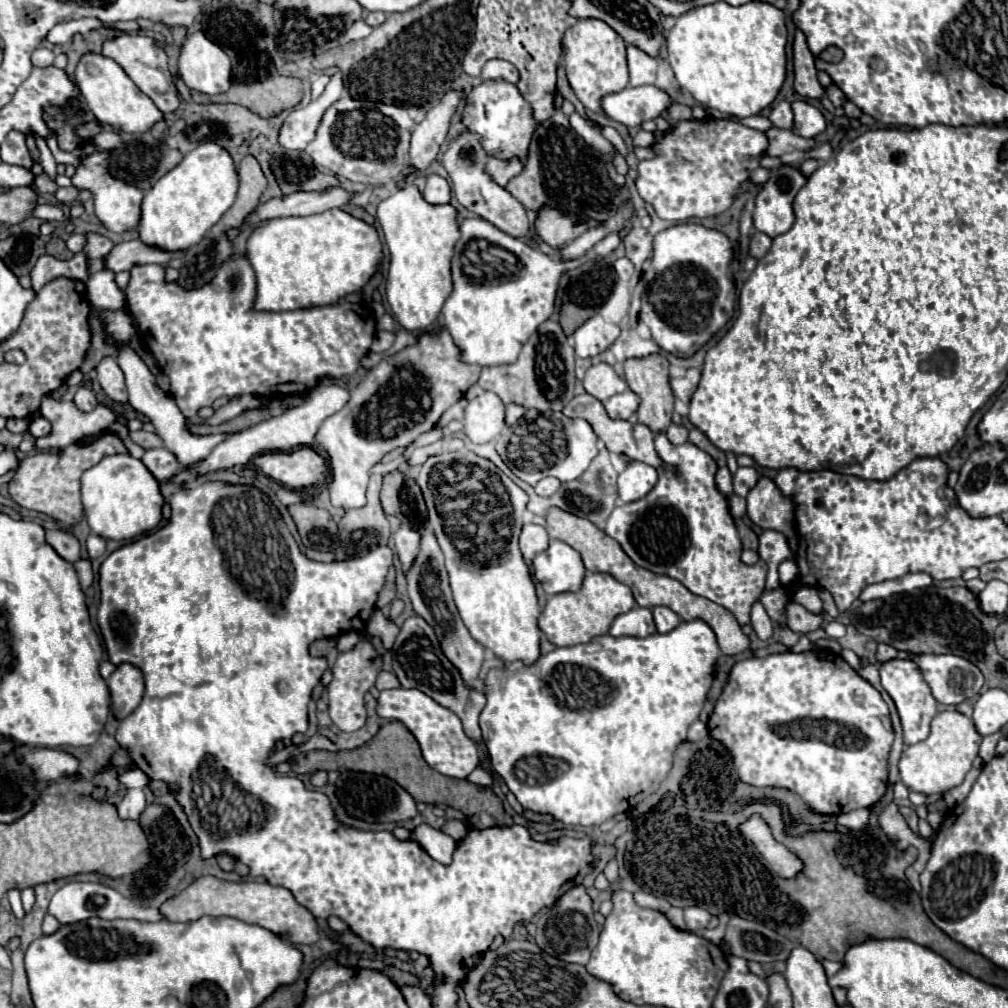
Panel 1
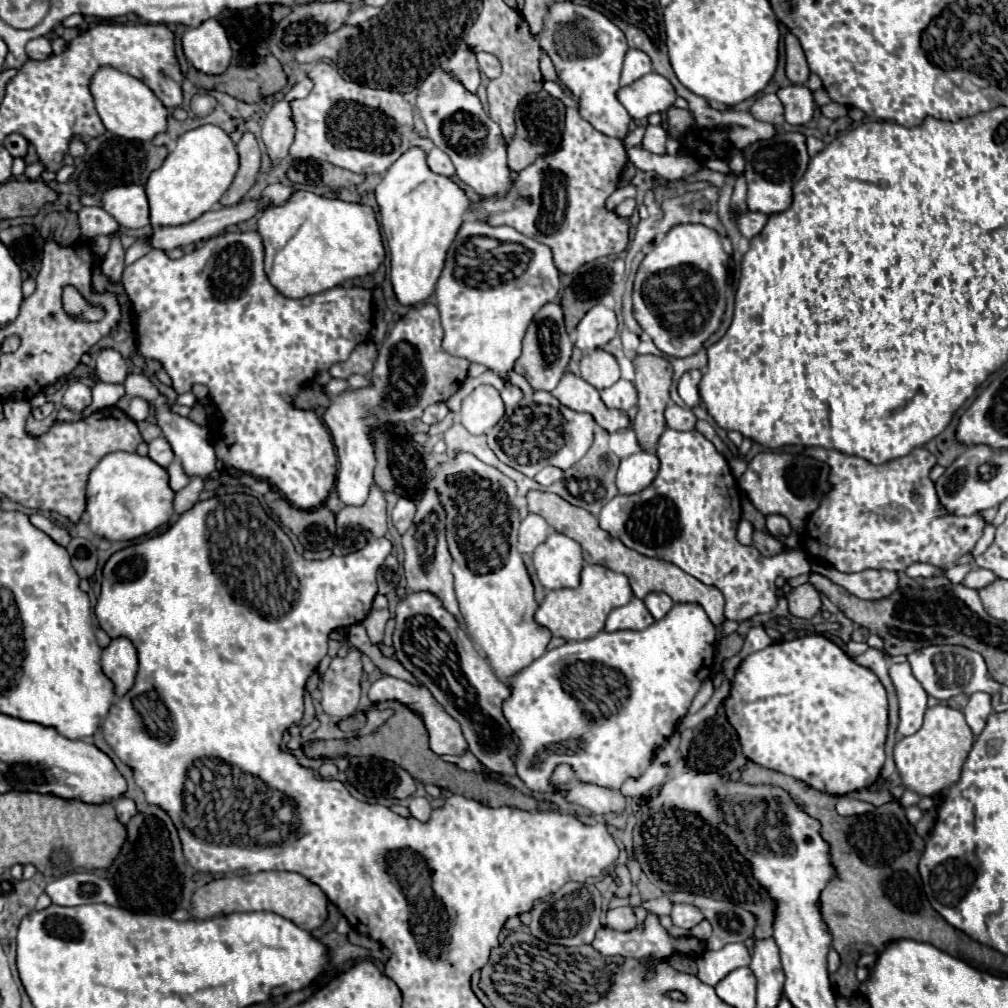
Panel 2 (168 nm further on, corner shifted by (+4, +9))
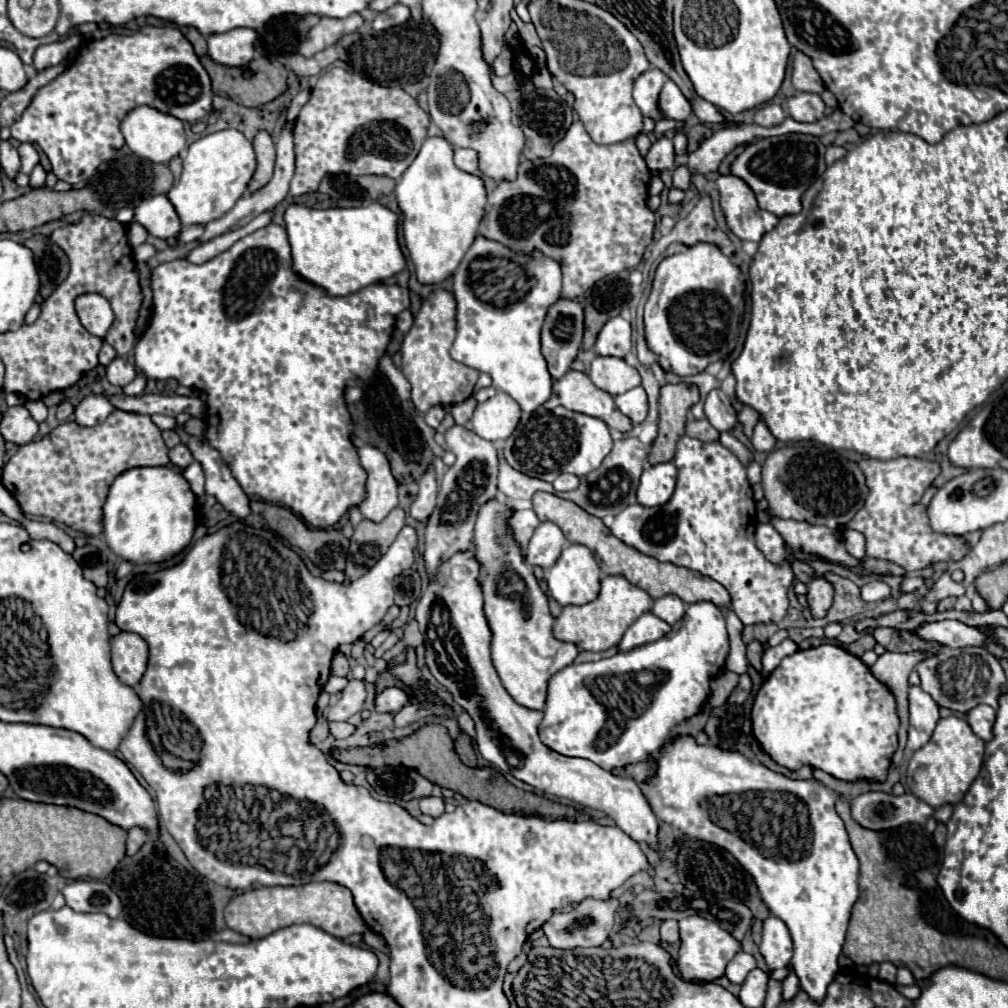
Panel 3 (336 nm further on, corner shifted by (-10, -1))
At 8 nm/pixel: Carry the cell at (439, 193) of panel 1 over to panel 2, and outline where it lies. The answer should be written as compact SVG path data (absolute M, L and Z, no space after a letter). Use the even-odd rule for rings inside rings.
M432 148L432 152L428 154L428 166L434 174L440 174L440 176L454 176L454 166L452 162L448 160L448 156L440 150L440 148Z

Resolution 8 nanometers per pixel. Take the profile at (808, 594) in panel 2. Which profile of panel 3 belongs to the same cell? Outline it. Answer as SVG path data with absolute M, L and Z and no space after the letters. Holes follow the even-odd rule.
M824 576L814 578L814 580L808 584L808 594L806 594L806 598L808 598L808 604L810 604L810 608L812 608L814 618L826 616L826 610L828 610L830 604L832 604L832 596L834 596L834 588L832 588L832 584L830 584Z

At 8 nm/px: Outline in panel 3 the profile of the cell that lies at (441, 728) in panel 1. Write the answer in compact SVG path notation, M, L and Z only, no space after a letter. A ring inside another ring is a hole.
M394 686L394 688L382 690L374 698L374 708L376 708L376 712L390 712L390 714L394 714L394 712L398 712L406 704L406 700L408 700L406 692Z

